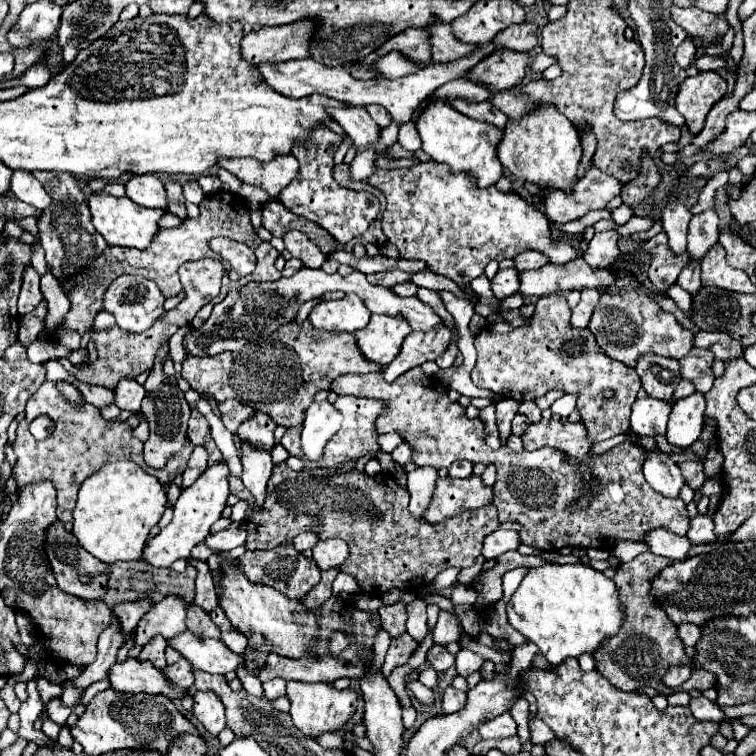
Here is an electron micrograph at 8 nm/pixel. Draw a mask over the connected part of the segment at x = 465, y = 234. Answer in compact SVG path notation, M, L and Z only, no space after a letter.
M437 161L417 163L411 169L393 169L393 171L375 171L369 177L369 183L377 187L385 195L385 211L383 211L383 233L389 243L399 249L401 259L417 259L427 263L427 267L437 273L445 275L455 283L469 283L471 279L483 275L483 269L489 261L503 261L515 259L515 255L533 249L541 251L549 257L551 263L567 263L575 259L579 249L555 239L549 229L549 219L531 203L527 203L517 193L501 193L497 187L479 189L477 179L471 173L451 173L449 165Z

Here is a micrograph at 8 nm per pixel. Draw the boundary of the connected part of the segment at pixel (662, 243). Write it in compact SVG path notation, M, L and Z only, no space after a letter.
M661 231L653 239L645 241L643 251L649 253L649 267L647 267L647 277L649 281L657 287L657 291L665 293L679 277L683 267L691 263L689 253L675 255L667 243L667 235Z

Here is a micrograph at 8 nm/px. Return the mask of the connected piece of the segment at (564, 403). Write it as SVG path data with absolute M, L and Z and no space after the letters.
M563 395L561 399L557 399L553 405L551 405L551 411L553 413L559 413L561 417L567 417L573 409L575 409L575 403L577 401L577 395Z

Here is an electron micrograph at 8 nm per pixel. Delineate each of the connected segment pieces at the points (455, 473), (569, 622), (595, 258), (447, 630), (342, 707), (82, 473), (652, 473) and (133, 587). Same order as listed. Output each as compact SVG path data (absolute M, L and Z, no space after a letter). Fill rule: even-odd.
M455 461L447 471L449 471L451 477L459 477L459 479L463 479L463 477L469 477L469 475L471 475L473 465L471 465L469 461Z
M583 563L531 567L507 603L509 625L533 641L551 665L559 665L567 657L593 653L603 639L619 631L623 617L625 611L621 611L613 581Z
M601 231L589 241L589 249L583 253L583 259L595 269L609 269L617 267L619 249L617 249L619 235L615 231Z
M441 611L439 613L439 621L433 629L433 641L437 645L447 645L451 641L459 641L461 639L461 627L459 623L455 621L455 617L447 611Z
M289 681L287 683L287 697L291 703L289 715L295 723L295 727L307 735L307 737L319 737L321 733L327 731L339 731L357 711L357 693L351 689L343 689L337 691L333 685L329 683L297 683L297 681Z
M45 381L29 397L29 403L25 407L25 419L17 427L17 437L13 441L13 449L15 449L15 455L17 455L17 465L13 469L17 485L21 487L21 483L29 483L29 481L35 481L35 479L51 479L55 483L55 489L57 489L59 507L67 509L67 511L73 511L75 509L75 501L77 501L77 491L79 491L81 483L93 471L99 471L105 463L119 461L119 459L131 459L139 467L143 467L147 473L151 473L157 479L161 479L161 485L165 485L165 489L167 489L169 481L179 477L181 471L187 467L187 461L189 461L195 445L187 439L185 447L179 453L173 455L175 459L171 463L167 463L163 469L151 469L143 461L143 441L133 437L133 429L127 423L105 421L101 417L99 409L89 405L89 403L85 403L81 407L69 403L61 395L61 391L57 389L55 383ZM39 415L47 415L55 423L53 433L47 439L43 439L43 441L37 441L31 435L31 431L29 431L31 421L35 417L39 417Z
M645 449L643 473L649 485L665 497L679 497L679 489L685 485L685 479L677 463L661 451Z
M121 561L107 567L107 591L101 597L107 607L115 607L123 601L137 601L137 599L151 599L153 603L159 603L167 595L177 595L187 603L193 603L193 591L195 591L195 569L187 567L183 573L175 573L173 569L155 569L149 567L143 561Z

